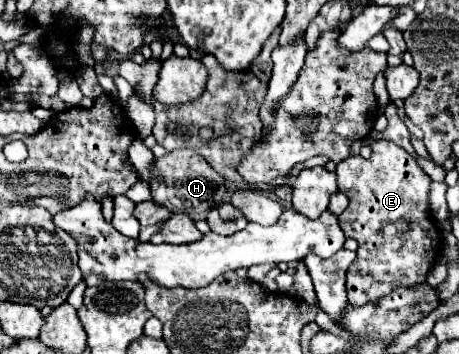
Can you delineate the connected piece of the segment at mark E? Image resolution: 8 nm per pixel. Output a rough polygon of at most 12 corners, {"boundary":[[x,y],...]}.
{"boundary":[[376,139],[336,167],[350,305],[424,283],[430,177]]}

